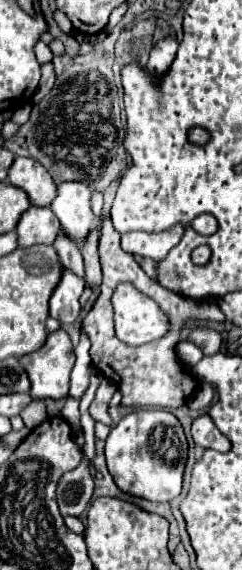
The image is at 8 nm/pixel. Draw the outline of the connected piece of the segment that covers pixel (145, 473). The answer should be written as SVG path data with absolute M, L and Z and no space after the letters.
M139 409L139 412L127 414L111 430L105 444L105 458L109 474L125 494L151 502L169 502L177 498L183 488L187 438L180 422L171 412Z

